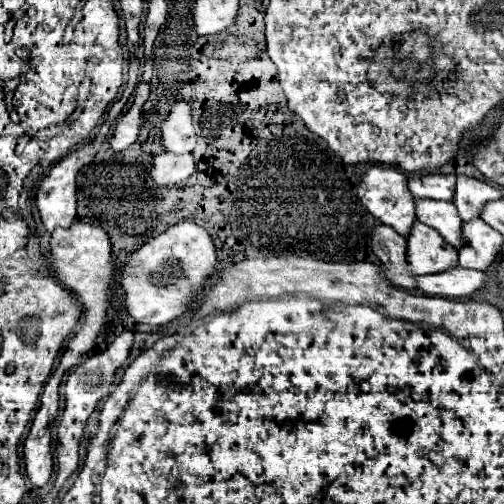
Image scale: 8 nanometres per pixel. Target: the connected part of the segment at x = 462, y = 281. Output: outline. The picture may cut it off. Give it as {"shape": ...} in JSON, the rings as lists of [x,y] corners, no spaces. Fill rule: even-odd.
{"shape":[[[456,266],[454,270],[448,270],[442,274],[416,276],[416,282],[418,282],[418,288],[428,296],[470,298],[474,292],[486,286],[486,274]]]}

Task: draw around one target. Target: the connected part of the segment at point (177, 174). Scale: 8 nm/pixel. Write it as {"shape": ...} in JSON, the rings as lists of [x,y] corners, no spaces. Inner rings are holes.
{"shape":[[[162,152],[152,160],[152,172],[150,176],[154,182],[162,186],[172,186],[180,184],[186,178],[194,174],[194,158],[192,154],[172,154],[172,152]]]}

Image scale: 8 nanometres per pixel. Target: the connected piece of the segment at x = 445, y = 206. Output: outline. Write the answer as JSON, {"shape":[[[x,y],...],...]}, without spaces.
{"shape":[[[416,200],[416,216],[422,224],[434,228],[448,244],[460,248],[460,230],[462,220],[452,202],[436,202],[436,200]]]}

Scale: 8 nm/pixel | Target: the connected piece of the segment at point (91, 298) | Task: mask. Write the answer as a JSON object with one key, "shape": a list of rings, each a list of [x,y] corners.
{"shape":[[[74,222],[70,228],[56,228],[50,238],[52,248],[52,266],[58,272],[58,280],[64,282],[66,288],[74,290],[84,304],[84,326],[74,334],[67,349],[78,354],[89,354],[96,350],[96,338],[100,328],[106,322],[108,294],[114,278],[114,262],[112,262],[112,242],[106,230],[98,224]]]}

